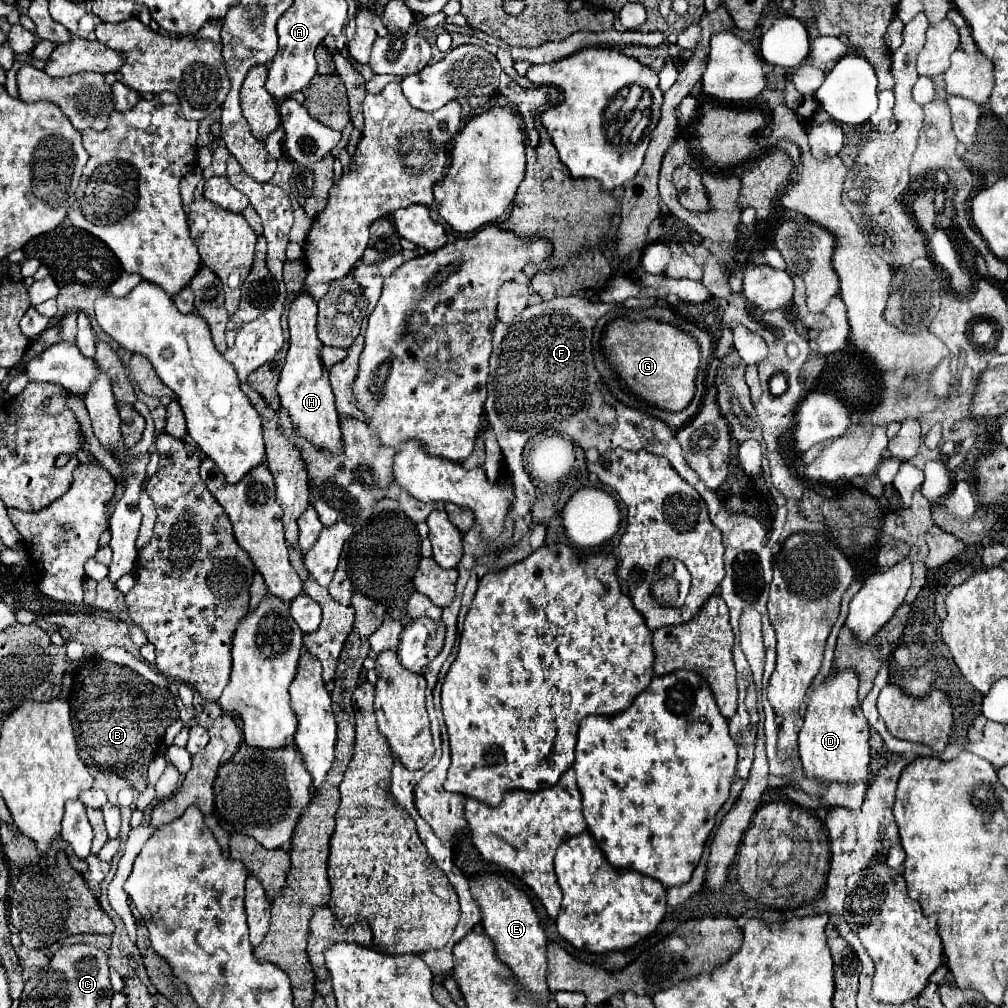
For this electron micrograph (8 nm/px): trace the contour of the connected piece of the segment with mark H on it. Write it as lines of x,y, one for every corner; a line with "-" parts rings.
305,292
291,304
289,310
289,352
285,358
285,366
279,376
277,392
281,398
281,406
291,414
299,432
303,432
315,446
339,452
341,450
341,430
337,420
337,410
333,402
333,390
327,378
327,368
319,356
321,342
315,332
317,322
317,304

